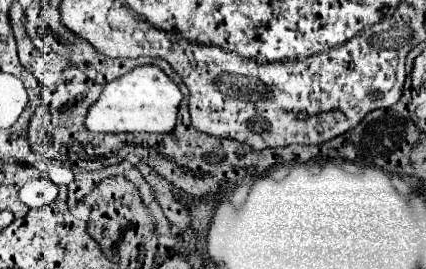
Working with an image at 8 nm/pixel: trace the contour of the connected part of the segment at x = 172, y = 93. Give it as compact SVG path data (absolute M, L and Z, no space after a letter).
M155 65L135 67L127 75L107 83L101 97L87 111L85 127L101 133L167 133L175 129L177 111L183 101L179 87Z

